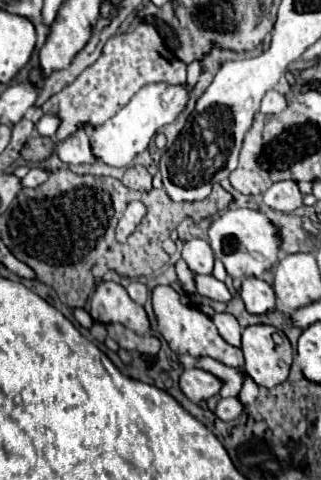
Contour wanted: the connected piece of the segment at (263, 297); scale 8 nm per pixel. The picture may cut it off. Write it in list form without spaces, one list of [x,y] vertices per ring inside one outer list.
[[[246,277],[240,287],[240,297],[249,313],[268,313],[276,309],[274,289],[256,277]]]

